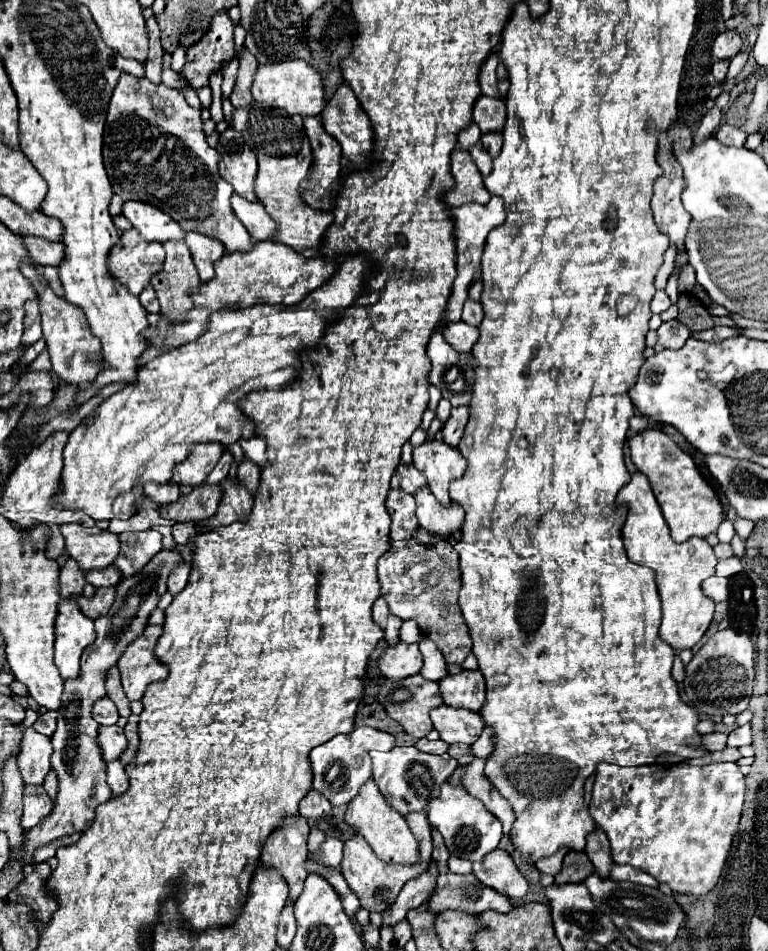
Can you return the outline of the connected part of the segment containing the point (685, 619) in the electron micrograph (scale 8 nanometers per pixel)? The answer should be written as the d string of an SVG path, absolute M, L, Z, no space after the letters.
M634 473L632 481L618 493L618 505L630 507L622 527L622 541L630 561L650 567L656 575L656 585L662 599L662 641L666 641L678 653L692 649L704 637L714 615L714 601L706 597L700 587L706 577L714 575L714 567L718 563L712 547L704 539L688 539L684 543L672 541L658 501L642 473Z

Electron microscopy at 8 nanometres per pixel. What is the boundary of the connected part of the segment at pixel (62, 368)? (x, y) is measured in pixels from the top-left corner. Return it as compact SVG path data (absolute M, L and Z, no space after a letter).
M26 261L20 265L20 271L26 279L30 279L30 283L34 285L36 293L38 293L38 299L40 299L40 313L42 313L42 331L44 331L44 341L46 341L46 347L50 351L50 359L52 359L52 371L76 385L78 389L86 389L92 385L92 381L96 379L98 375L98 365L90 361L92 355L101 355L101 343L90 333L88 325L86 325L86 319L82 317L82 311L74 305L70 305L68 301L60 299L54 295L54 291L50 289L48 281L44 279L44 267L34 263L34 261Z

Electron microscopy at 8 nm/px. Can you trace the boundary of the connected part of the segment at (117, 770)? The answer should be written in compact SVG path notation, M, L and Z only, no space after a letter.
M120 761L108 763L108 785L114 795L122 795L128 789L128 775Z

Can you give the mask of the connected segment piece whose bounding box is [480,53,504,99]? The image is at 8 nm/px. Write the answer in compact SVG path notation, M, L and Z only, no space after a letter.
M492 53L488 57L488 61L482 65L482 71L480 71L480 87L482 87L482 93L484 95L496 97L496 99L504 99L498 93L498 85L496 85L496 65L498 65L498 55Z

